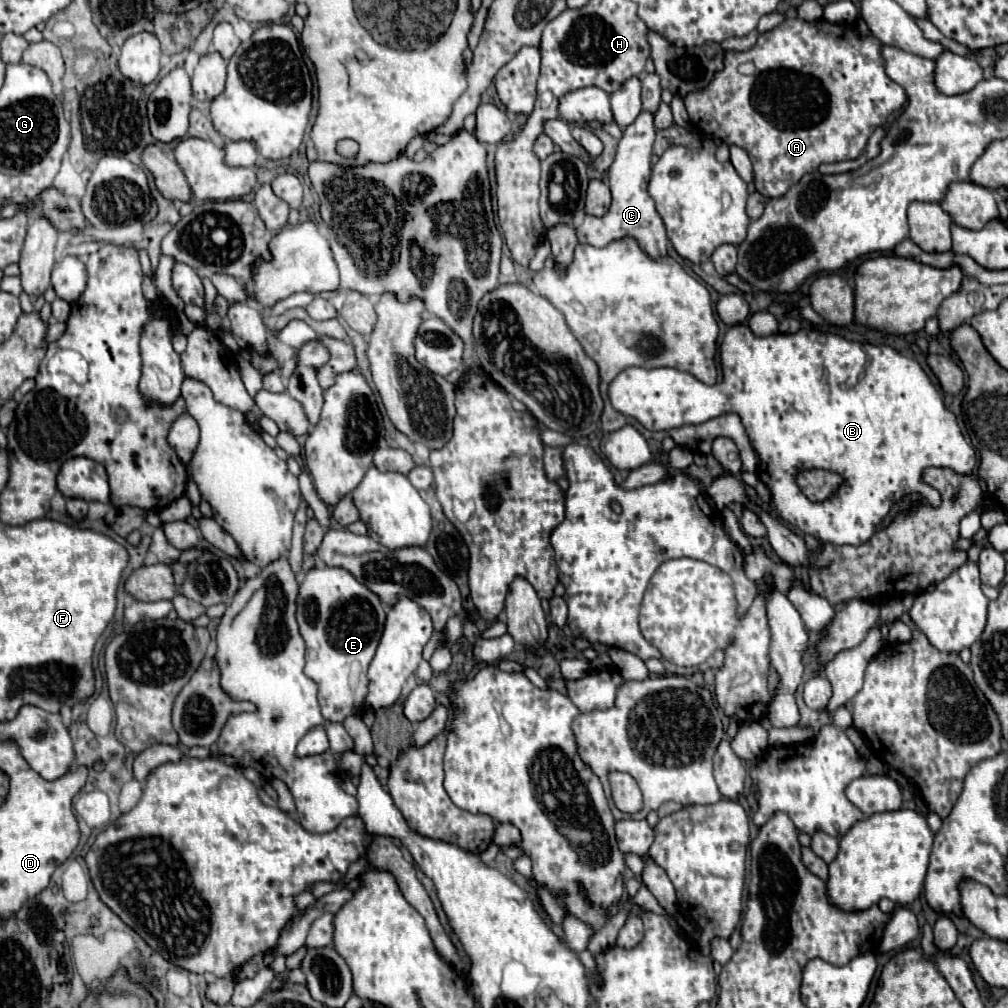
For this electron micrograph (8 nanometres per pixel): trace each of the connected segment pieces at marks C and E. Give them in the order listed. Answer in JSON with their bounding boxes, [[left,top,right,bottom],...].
[[577,112,667,258],[297,568,385,722]]

